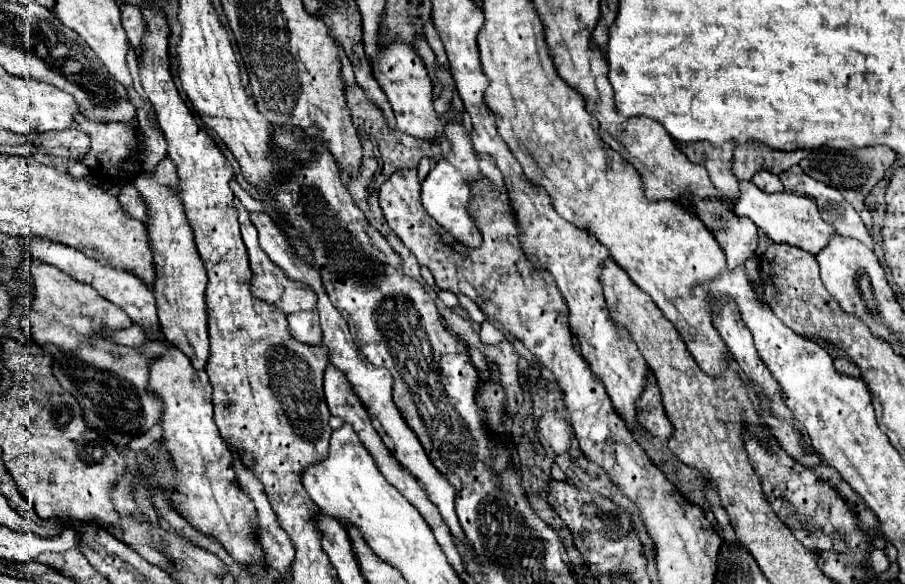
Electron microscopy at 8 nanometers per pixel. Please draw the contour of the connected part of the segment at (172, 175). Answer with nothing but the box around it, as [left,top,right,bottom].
[155,158,179,192]

